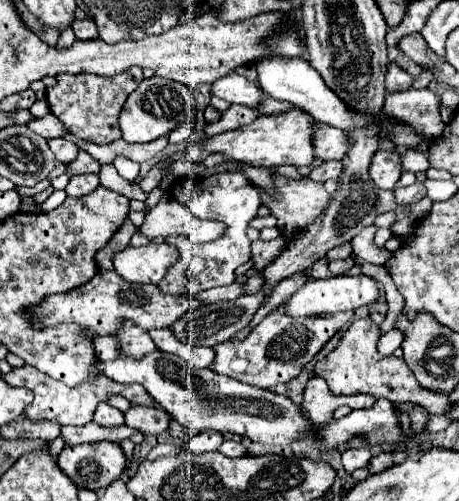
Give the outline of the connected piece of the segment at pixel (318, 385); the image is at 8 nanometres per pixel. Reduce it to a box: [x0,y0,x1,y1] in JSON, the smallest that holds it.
[303,378,375,424]

